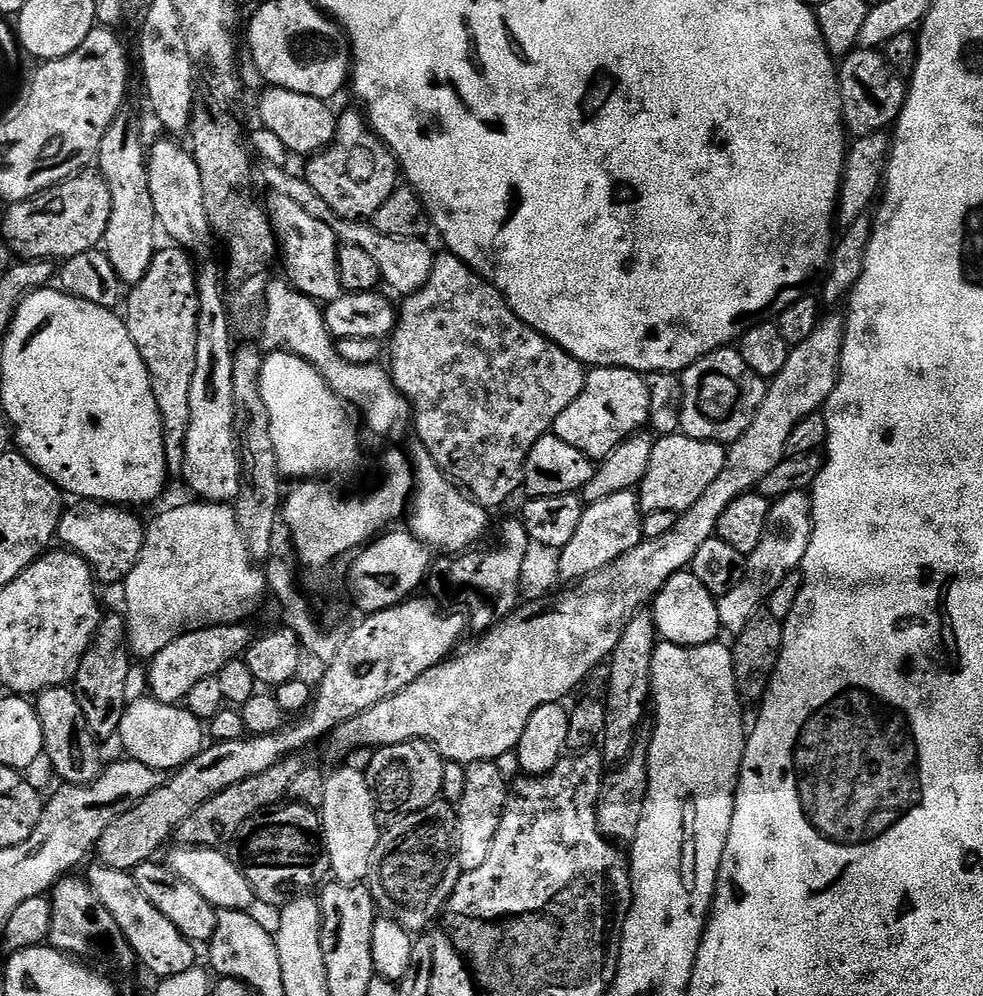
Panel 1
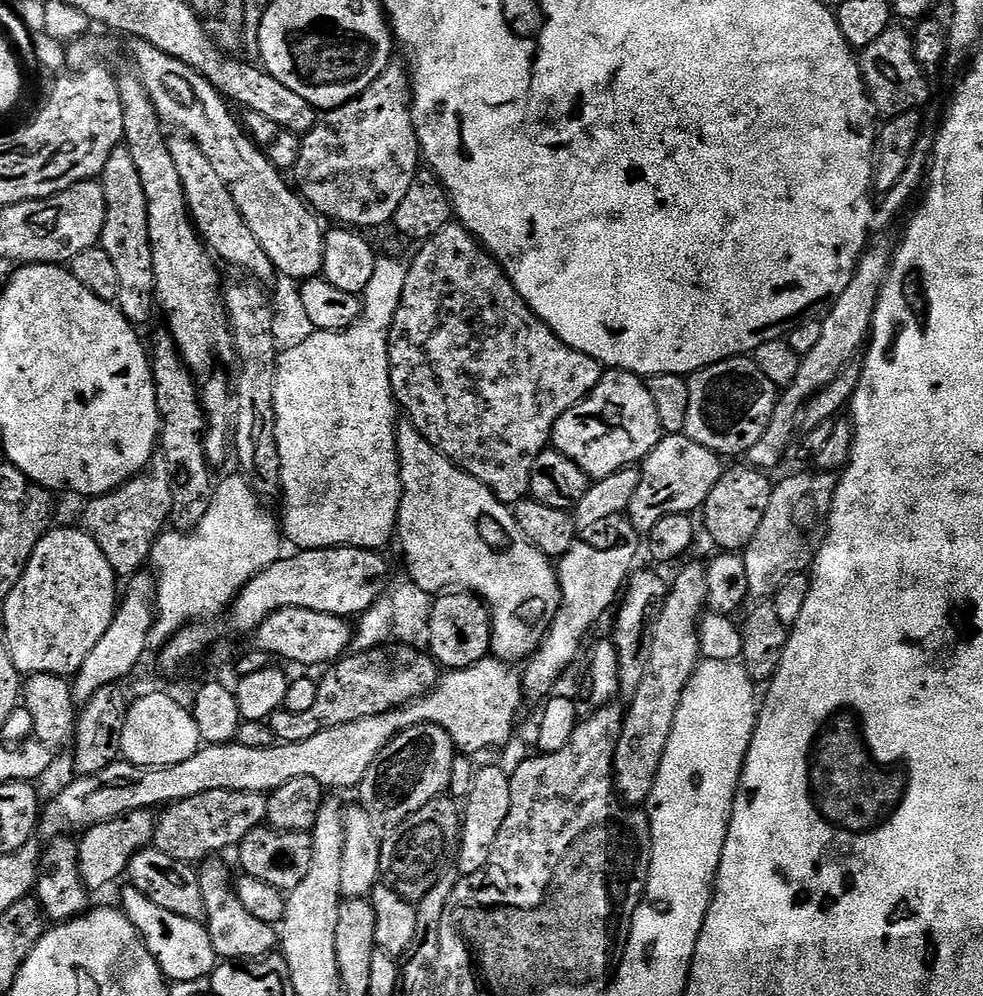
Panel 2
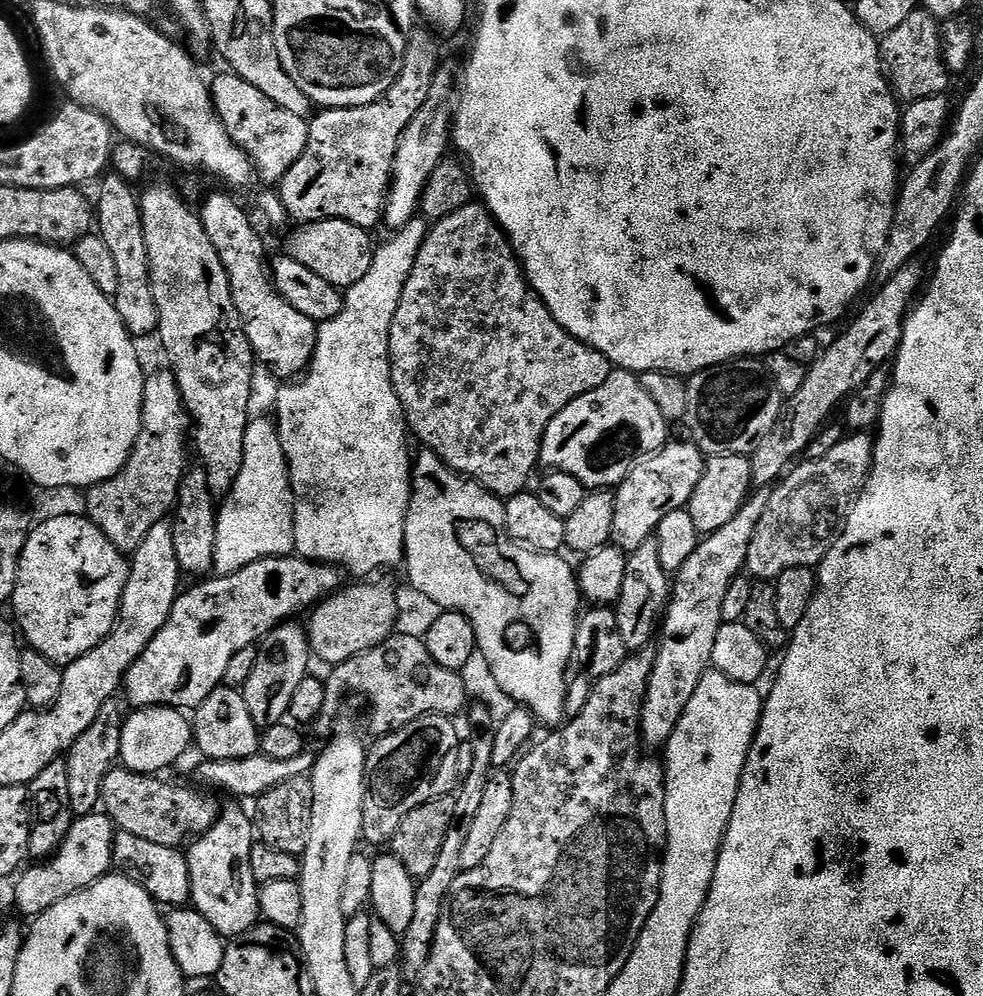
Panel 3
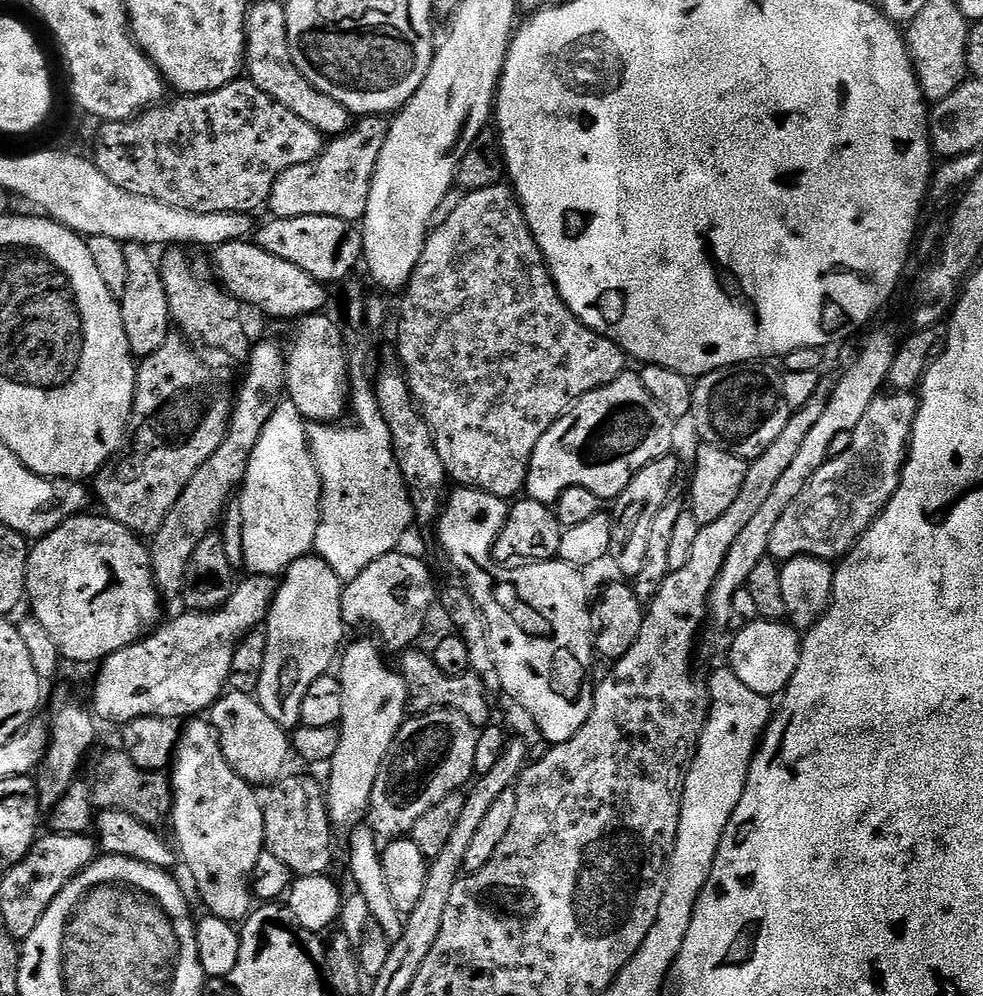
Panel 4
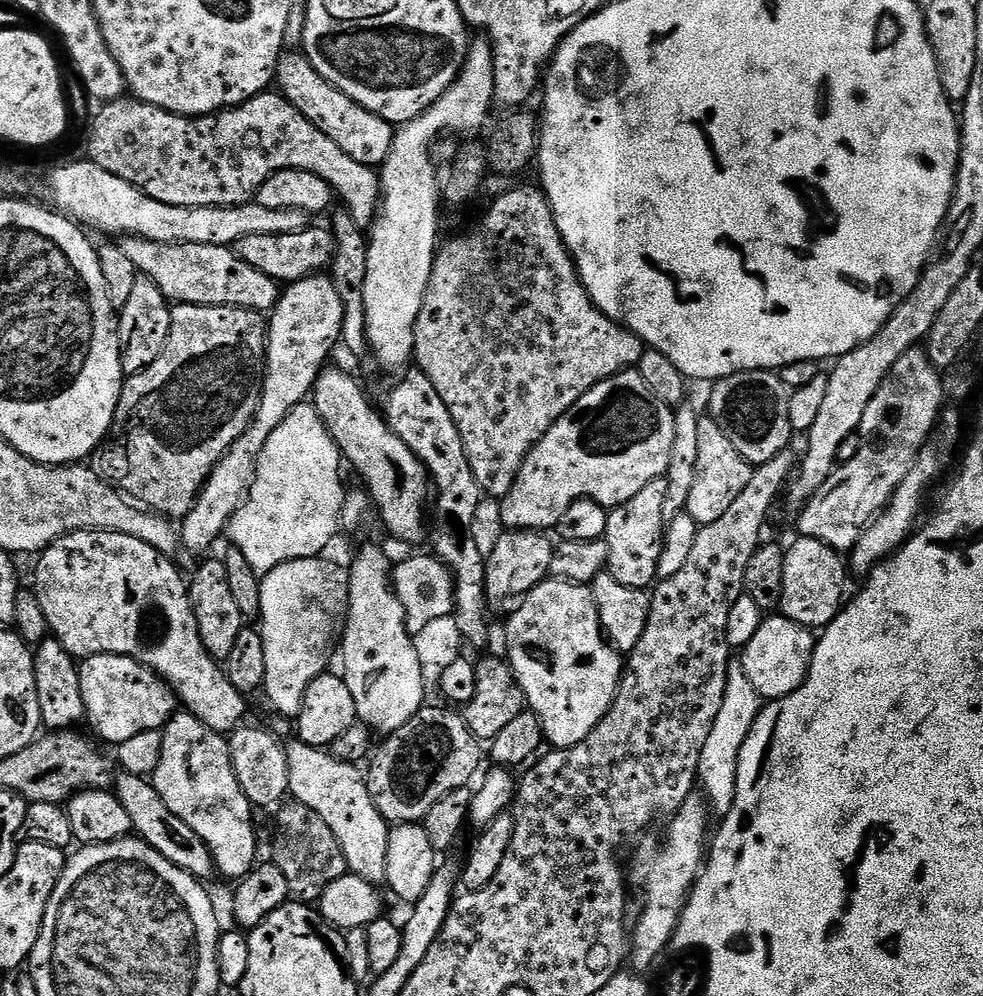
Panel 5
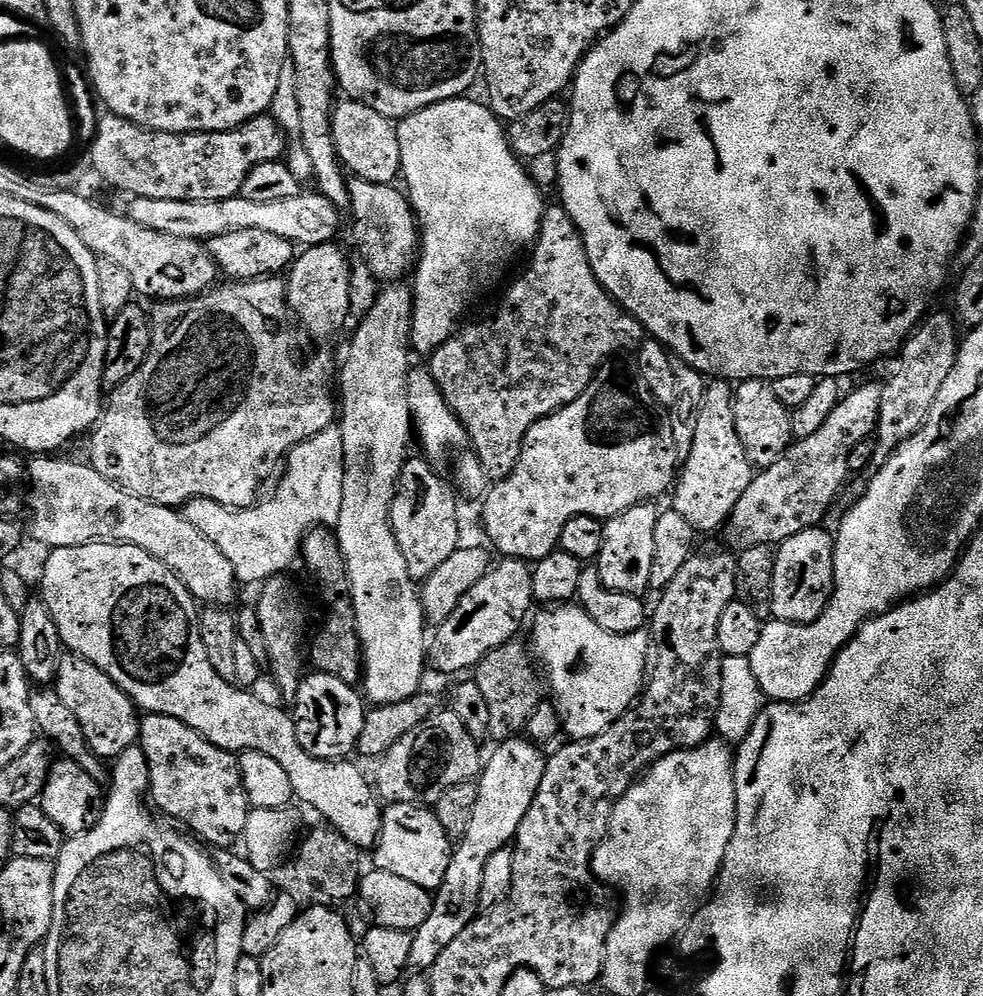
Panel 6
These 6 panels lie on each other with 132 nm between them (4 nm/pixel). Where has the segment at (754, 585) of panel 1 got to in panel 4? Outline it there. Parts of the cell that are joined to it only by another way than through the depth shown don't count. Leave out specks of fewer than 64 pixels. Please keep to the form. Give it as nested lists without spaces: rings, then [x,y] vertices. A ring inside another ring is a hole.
[[[896,392],[886,396],[879,395],[875,402],[862,414],[862,422],[852,433],[850,450],[846,454],[838,454],[828,459],[810,478],[808,487],[786,506],[782,518],[778,518],[774,530],[770,533],[768,556],[777,562],[793,560],[799,556],[813,556],[815,560],[839,561],[847,556],[848,551],[856,545],[860,535],[867,530],[880,512],[888,504],[888,499],[896,493],[900,485],[900,469],[903,468],[908,455],[908,441],[912,438],[912,427],[916,417],[915,395],[907,392]]]

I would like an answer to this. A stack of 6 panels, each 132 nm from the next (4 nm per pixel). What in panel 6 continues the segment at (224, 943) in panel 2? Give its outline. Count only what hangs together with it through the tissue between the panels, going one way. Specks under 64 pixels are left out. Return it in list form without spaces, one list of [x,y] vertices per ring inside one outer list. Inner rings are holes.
[[[151,714],[140,721],[138,744],[144,749],[150,766],[151,803],[166,815],[181,820],[189,833],[197,832],[205,845],[231,849],[232,843],[243,837],[250,811],[237,753],[214,746],[178,718]]]

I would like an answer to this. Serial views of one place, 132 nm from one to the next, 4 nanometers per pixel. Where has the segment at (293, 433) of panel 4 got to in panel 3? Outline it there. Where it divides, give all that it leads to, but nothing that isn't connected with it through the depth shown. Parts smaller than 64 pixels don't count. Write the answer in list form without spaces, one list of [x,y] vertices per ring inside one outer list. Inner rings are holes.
[[[264,416],[249,419],[244,443],[242,470],[232,487],[230,498],[223,501],[216,517],[218,542],[216,543],[216,576],[229,576],[250,562],[258,562],[271,556],[293,555],[296,542],[294,540],[294,516],[296,514],[296,494],[292,491],[292,475],[288,473],[286,454],[282,450],[280,434],[275,419]]]

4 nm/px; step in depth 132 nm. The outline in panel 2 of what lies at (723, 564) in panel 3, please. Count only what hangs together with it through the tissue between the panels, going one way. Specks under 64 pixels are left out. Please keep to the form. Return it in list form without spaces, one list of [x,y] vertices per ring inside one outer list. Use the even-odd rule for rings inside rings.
[[[688,564],[673,579],[664,608],[660,611],[658,622],[652,631],[652,641],[648,643],[648,672],[644,673],[637,693],[632,696],[624,713],[622,734],[618,738],[618,746],[614,754],[612,779],[616,782],[616,794],[629,806],[647,805],[650,790],[654,790],[654,782],[658,778],[658,766],[662,766],[662,754],[666,750],[666,742],[670,738],[670,730],[674,726],[674,714],[678,714],[678,702],[682,698],[682,690],[692,676],[700,655],[700,634],[698,624],[707,602],[707,578],[705,569],[696,564]]]

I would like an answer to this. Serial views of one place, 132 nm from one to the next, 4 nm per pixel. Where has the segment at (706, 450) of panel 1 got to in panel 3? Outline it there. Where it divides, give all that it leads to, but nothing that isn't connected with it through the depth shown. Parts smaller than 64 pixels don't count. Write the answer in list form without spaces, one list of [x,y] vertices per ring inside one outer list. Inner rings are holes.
[[[669,442],[652,456],[646,456],[639,464],[630,470],[630,474],[615,489],[614,495],[614,530],[612,531],[611,543],[615,545],[621,553],[630,554],[642,546],[642,542],[653,539],[656,527],[666,518],[666,514],[674,514],[674,510],[687,508],[690,498],[694,494],[694,486],[704,473],[706,457],[695,444],[685,442],[685,444],[675,444]]]

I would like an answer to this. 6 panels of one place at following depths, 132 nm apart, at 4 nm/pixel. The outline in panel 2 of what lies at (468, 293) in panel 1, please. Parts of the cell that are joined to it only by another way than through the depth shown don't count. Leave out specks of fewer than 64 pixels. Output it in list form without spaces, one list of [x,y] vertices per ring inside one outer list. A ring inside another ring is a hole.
[[[449,222],[442,226],[438,234],[423,241],[417,248],[420,249],[417,250],[416,257],[408,264],[402,302],[394,314],[394,322],[388,327],[392,393],[396,395],[396,403],[402,409],[403,415],[404,412],[408,415],[405,416],[407,423],[415,426],[422,438],[430,442],[430,446],[437,448],[451,464],[457,464],[466,474],[478,478],[478,482],[485,484],[502,503],[514,506],[529,495],[530,466],[534,466],[534,458],[538,458],[538,454],[542,454],[549,447],[558,418],[562,418],[566,410],[570,410],[579,400],[584,400],[591,394],[594,386],[598,386],[598,382],[604,377],[605,369],[597,360],[590,358],[590,354],[582,354],[566,346],[566,342],[562,342],[562,338],[558,338],[558,334],[554,334],[554,330],[550,330],[546,322],[539,320],[534,310],[530,310],[528,303],[518,294],[518,290],[514,290],[510,278],[500,269],[499,262],[485,252],[484,247],[458,222]]]

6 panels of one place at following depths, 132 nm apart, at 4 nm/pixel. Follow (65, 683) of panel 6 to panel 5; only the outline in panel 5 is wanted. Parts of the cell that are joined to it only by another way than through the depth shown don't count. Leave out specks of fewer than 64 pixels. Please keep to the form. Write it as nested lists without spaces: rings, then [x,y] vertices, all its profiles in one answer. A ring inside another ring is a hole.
[[[110,654],[89,656],[80,664],[80,681],[87,723],[92,723],[93,730],[111,746],[146,730],[161,731],[178,708],[175,692],[134,658]]]

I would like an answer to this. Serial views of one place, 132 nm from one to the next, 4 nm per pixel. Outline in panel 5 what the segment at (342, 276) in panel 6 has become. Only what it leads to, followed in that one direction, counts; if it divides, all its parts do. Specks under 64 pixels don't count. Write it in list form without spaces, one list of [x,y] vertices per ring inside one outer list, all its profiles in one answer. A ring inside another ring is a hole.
[[[324,274],[307,276],[281,291],[279,302],[267,317],[268,373],[260,388],[260,405],[256,413],[251,413],[248,429],[214,466],[194,506],[183,516],[178,528],[183,551],[204,552],[215,546],[219,536],[225,535],[229,520],[247,500],[248,492],[254,486],[260,455],[269,447],[274,430],[282,426],[289,410],[311,397],[317,378],[331,361],[328,359],[332,356],[332,347],[337,347],[342,334],[343,309],[334,282]]]

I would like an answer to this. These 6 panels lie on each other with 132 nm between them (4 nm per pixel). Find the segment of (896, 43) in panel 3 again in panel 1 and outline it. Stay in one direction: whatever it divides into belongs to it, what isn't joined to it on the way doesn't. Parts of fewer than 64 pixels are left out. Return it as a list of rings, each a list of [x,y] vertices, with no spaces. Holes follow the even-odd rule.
[[[857,47],[856,51],[839,61],[838,79],[840,82],[840,114],[844,117],[845,129],[853,137],[882,132],[889,126],[895,125],[904,105],[904,100],[908,96],[908,89],[905,77],[885,62],[883,51]]]

